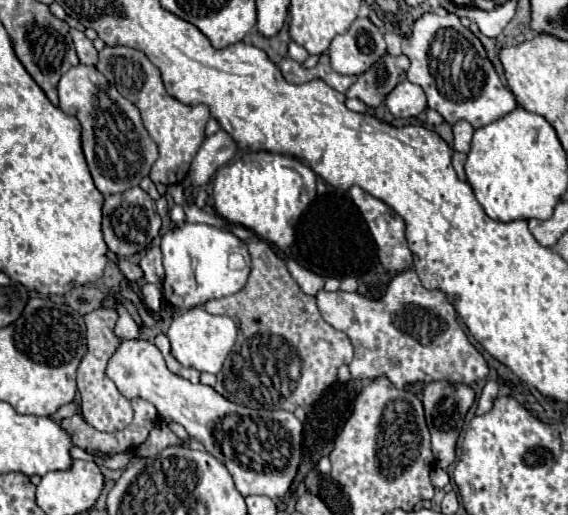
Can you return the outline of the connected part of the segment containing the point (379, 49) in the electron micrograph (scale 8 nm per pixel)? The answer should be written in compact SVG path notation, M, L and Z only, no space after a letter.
M361 17L353 21L347 33L337 35L329 47L331 67L341 75L363 75L385 53L381 29Z

